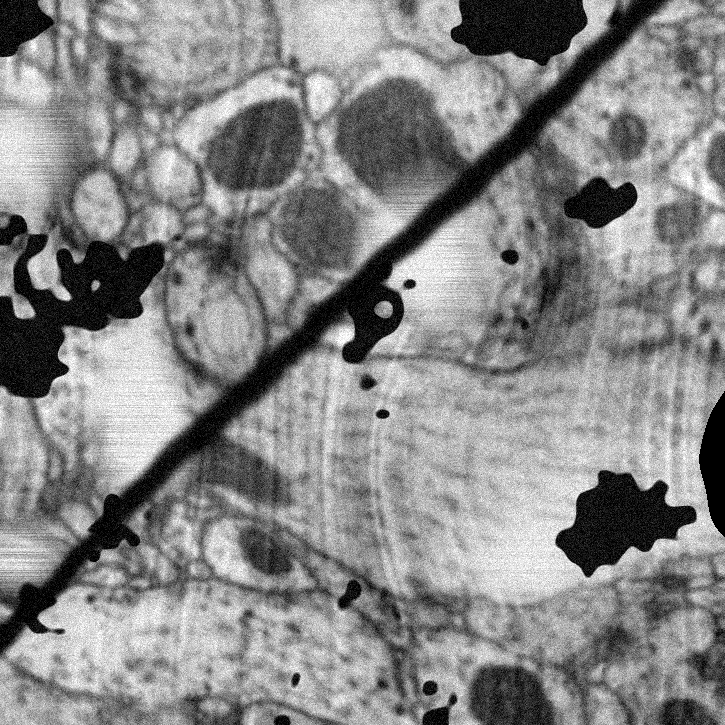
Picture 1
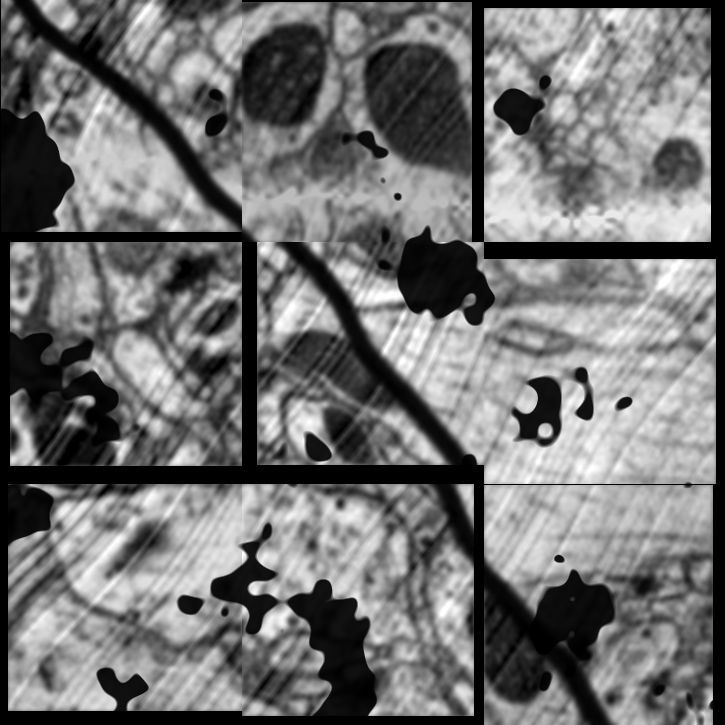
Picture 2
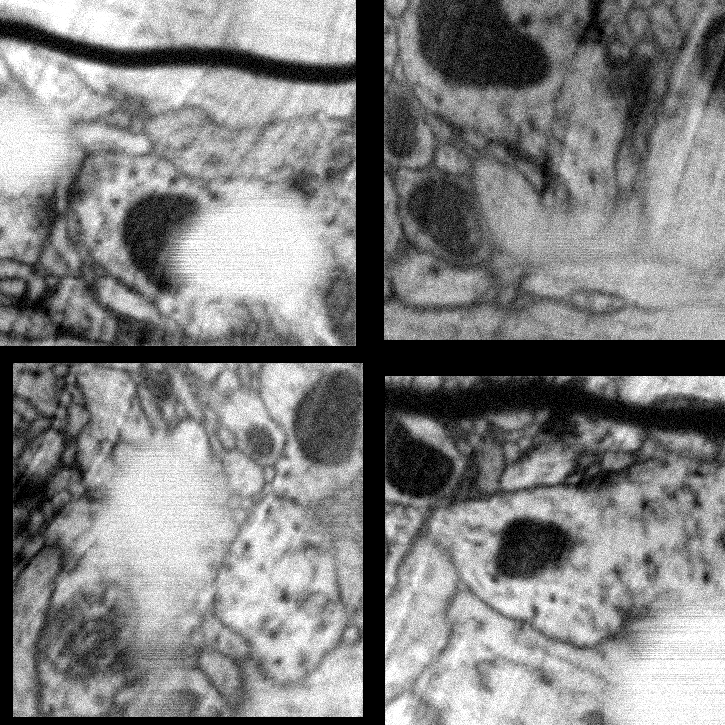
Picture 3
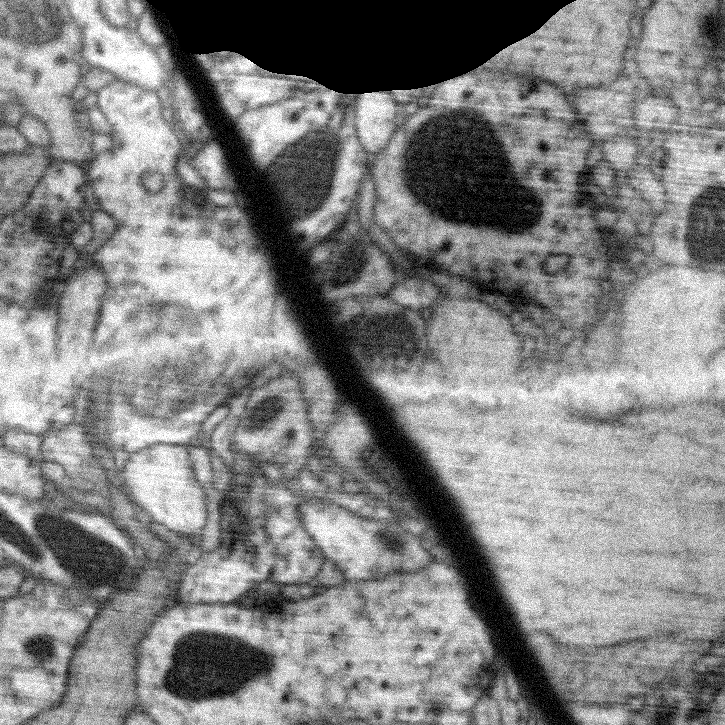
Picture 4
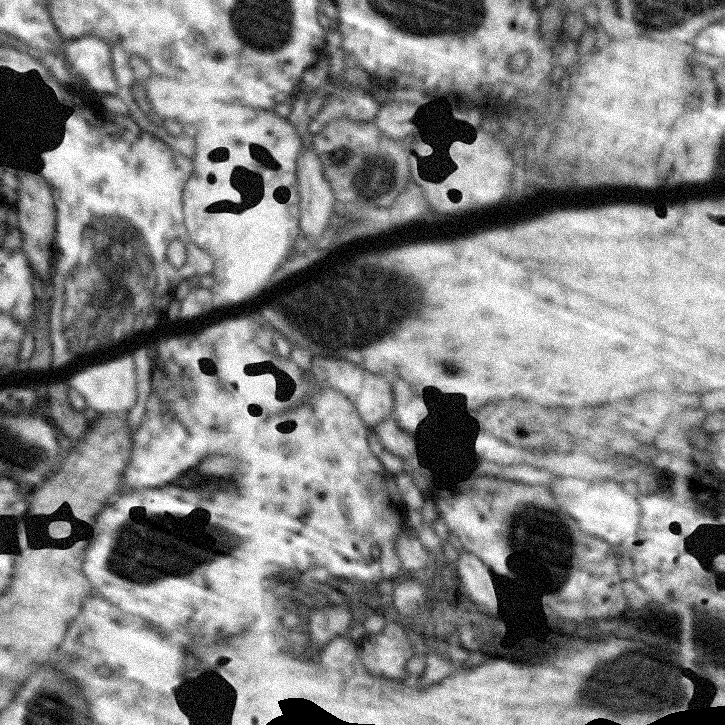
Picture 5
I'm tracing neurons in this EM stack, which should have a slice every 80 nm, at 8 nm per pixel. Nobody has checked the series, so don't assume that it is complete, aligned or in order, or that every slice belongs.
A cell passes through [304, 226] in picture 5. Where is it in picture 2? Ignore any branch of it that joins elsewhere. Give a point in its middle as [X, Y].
[316, 227]

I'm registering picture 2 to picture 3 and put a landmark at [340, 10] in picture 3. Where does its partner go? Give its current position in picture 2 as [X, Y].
[632, 427]

